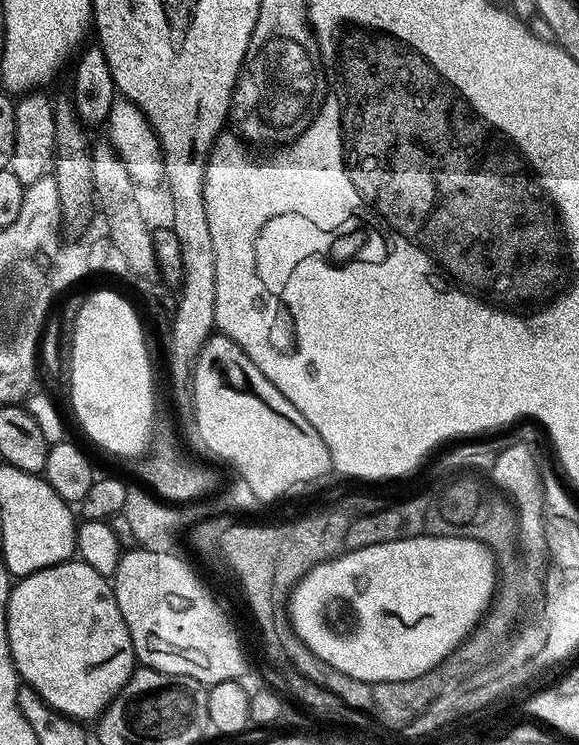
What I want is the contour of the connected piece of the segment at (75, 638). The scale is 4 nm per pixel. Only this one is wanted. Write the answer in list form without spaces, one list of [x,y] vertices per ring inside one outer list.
[[[79,558],[19,577],[8,593],[6,630],[16,675],[70,720],[95,721],[138,667],[111,583]]]

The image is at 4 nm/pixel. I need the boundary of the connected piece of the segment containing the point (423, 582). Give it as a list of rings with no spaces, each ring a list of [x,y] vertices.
[[[423,534],[415,536],[414,538],[406,538],[405,540],[388,540],[385,544],[379,544],[378,546],[366,546],[365,548],[354,548],[345,551],[343,554],[336,556],[335,559],[330,559],[324,564],[316,565],[308,573],[306,573],[293,587],[291,588],[290,595],[287,599],[287,616],[288,621],[292,625],[292,631],[295,632],[296,636],[305,643],[310,651],[318,656],[321,660],[329,663],[330,666],[335,668],[335,670],[340,670],[344,674],[348,674],[350,678],[356,678],[360,680],[365,680],[368,684],[375,686],[378,684],[386,684],[389,682],[399,682],[406,680],[418,679],[420,676],[426,674],[427,671],[438,666],[451,652],[458,647],[468,635],[472,632],[472,629],[477,627],[480,620],[483,618],[484,614],[487,613],[490,605],[493,603],[494,598],[492,595],[498,592],[498,575],[497,575],[497,561],[496,557],[493,555],[493,551],[487,548],[485,545],[480,544],[476,540],[471,540],[468,537],[438,537],[438,536],[425,536]]]

